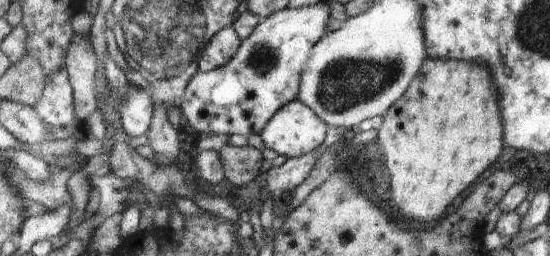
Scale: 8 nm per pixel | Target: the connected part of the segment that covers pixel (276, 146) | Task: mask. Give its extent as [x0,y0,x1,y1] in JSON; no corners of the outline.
[259,99,325,158]

